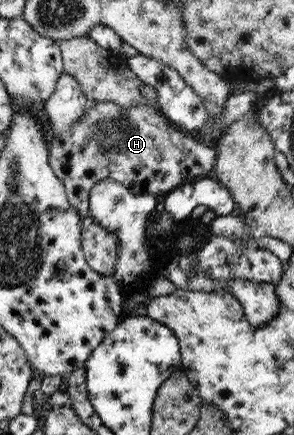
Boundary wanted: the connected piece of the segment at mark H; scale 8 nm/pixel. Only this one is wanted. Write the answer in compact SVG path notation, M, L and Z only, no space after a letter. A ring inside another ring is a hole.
M113 101L95 102L68 131L50 136L49 142L50 167L64 184L67 198L84 221L82 249L86 263L104 276L113 276L116 272L119 241L102 225L96 225L88 213L90 190L99 181L112 180L126 187L130 193L163 196L166 191L208 177L217 163L216 158L217 150L196 143L194 138L188 137L186 131L169 122L151 103L122 107Z

